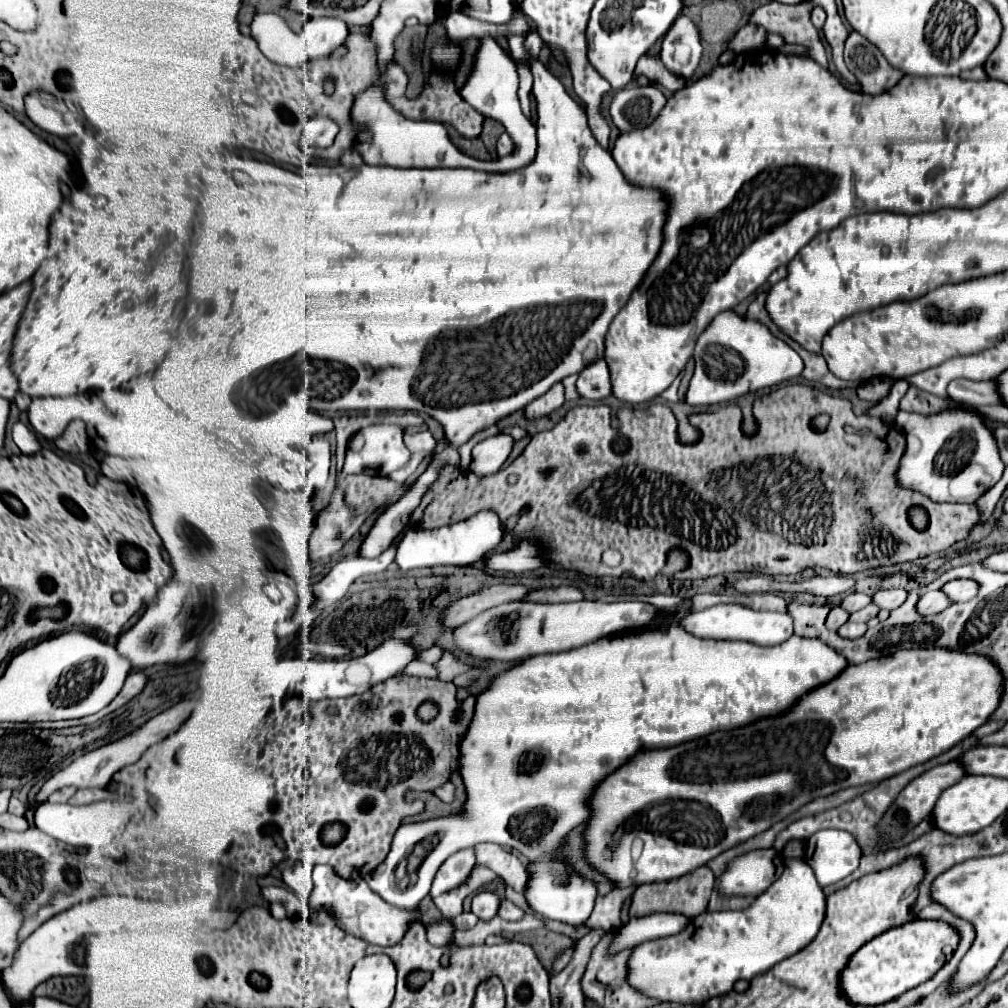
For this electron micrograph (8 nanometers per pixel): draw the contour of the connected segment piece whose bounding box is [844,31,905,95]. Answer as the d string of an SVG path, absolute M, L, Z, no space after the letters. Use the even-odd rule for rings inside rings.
M856 31L845 41L844 60L849 71L859 79L861 89L869 95L877 95L905 77L905 73L897 71L869 39ZM857 46L859 53L854 53Z

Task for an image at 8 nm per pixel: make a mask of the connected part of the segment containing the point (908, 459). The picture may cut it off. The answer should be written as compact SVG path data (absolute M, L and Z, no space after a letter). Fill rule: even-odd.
M949 407L937 415L907 413L895 417L895 427L903 431L907 439L907 449L897 471L899 483L921 491L933 501L975 503L1001 479L1005 471L995 435L979 411Z

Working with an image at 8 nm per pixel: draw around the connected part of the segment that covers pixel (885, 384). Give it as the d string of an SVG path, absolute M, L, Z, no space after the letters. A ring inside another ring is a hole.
M875 377L867 385L860 385L856 392L859 399L877 403L889 394L892 384L893 381L889 381L887 377Z

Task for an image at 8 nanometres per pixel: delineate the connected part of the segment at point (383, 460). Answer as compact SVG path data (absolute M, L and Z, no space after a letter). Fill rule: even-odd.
M369 425L369 427L363 427L359 433L355 433L349 439L343 471L347 475L365 473L365 475L387 477L389 473L401 469L407 461L409 461L409 451L403 443L403 429L401 427L397 427L397 425Z

